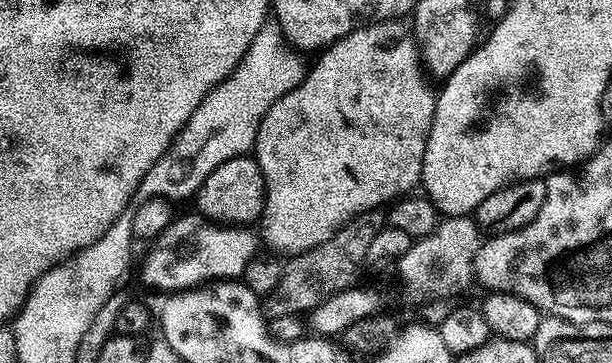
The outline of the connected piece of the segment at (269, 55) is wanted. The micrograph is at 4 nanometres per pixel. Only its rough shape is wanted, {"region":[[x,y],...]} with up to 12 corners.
{"region":[[263,25],[196,105],[140,196],[194,196],[247,155],[265,113],[303,80]]}

